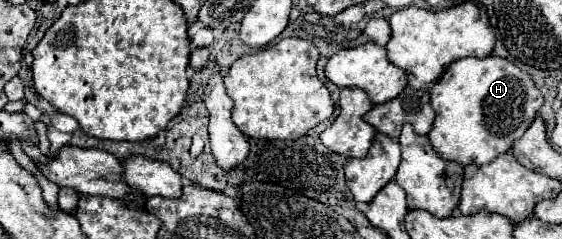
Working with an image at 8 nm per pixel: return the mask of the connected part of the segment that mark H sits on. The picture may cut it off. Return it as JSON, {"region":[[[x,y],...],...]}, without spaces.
{"region":[[[488,55],[484,59],[478,57],[464,57],[454,61],[444,75],[438,79],[438,83],[430,89],[430,105],[436,113],[432,129],[428,133],[430,143],[438,153],[442,153],[444,159],[456,161],[460,165],[486,165],[494,161],[498,155],[510,151],[512,143],[524,135],[528,125],[538,115],[538,109],[542,107],[544,97],[534,85],[532,77],[524,71],[520,71],[512,61]]]}

